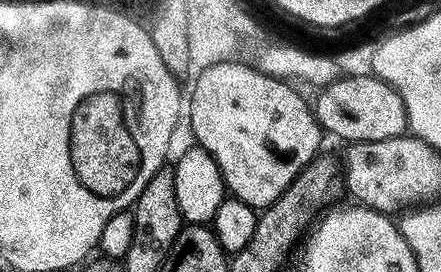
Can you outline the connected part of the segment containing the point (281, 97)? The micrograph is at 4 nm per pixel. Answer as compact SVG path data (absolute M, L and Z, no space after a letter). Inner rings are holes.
M237 60L233 62L226 62L220 64L214 64L213 67L207 68L201 73L197 83L190 86L190 92L192 92L192 103L187 103L186 106L186 122L192 125L192 134L195 145L201 146L206 152L210 152L210 156L214 156L214 160L218 164L218 168L222 172L224 177L224 184L227 193L231 197L242 200L246 204L255 206L257 208L267 208L274 205L282 196L282 192L286 192L286 188L296 179L297 174L316 157L318 151L321 149L320 136L322 137L322 129L313 114L313 107L295 90L295 85L289 84L282 78L272 78L268 74L264 74L263 71L257 69L255 65L250 64L247 66L247 61Z

